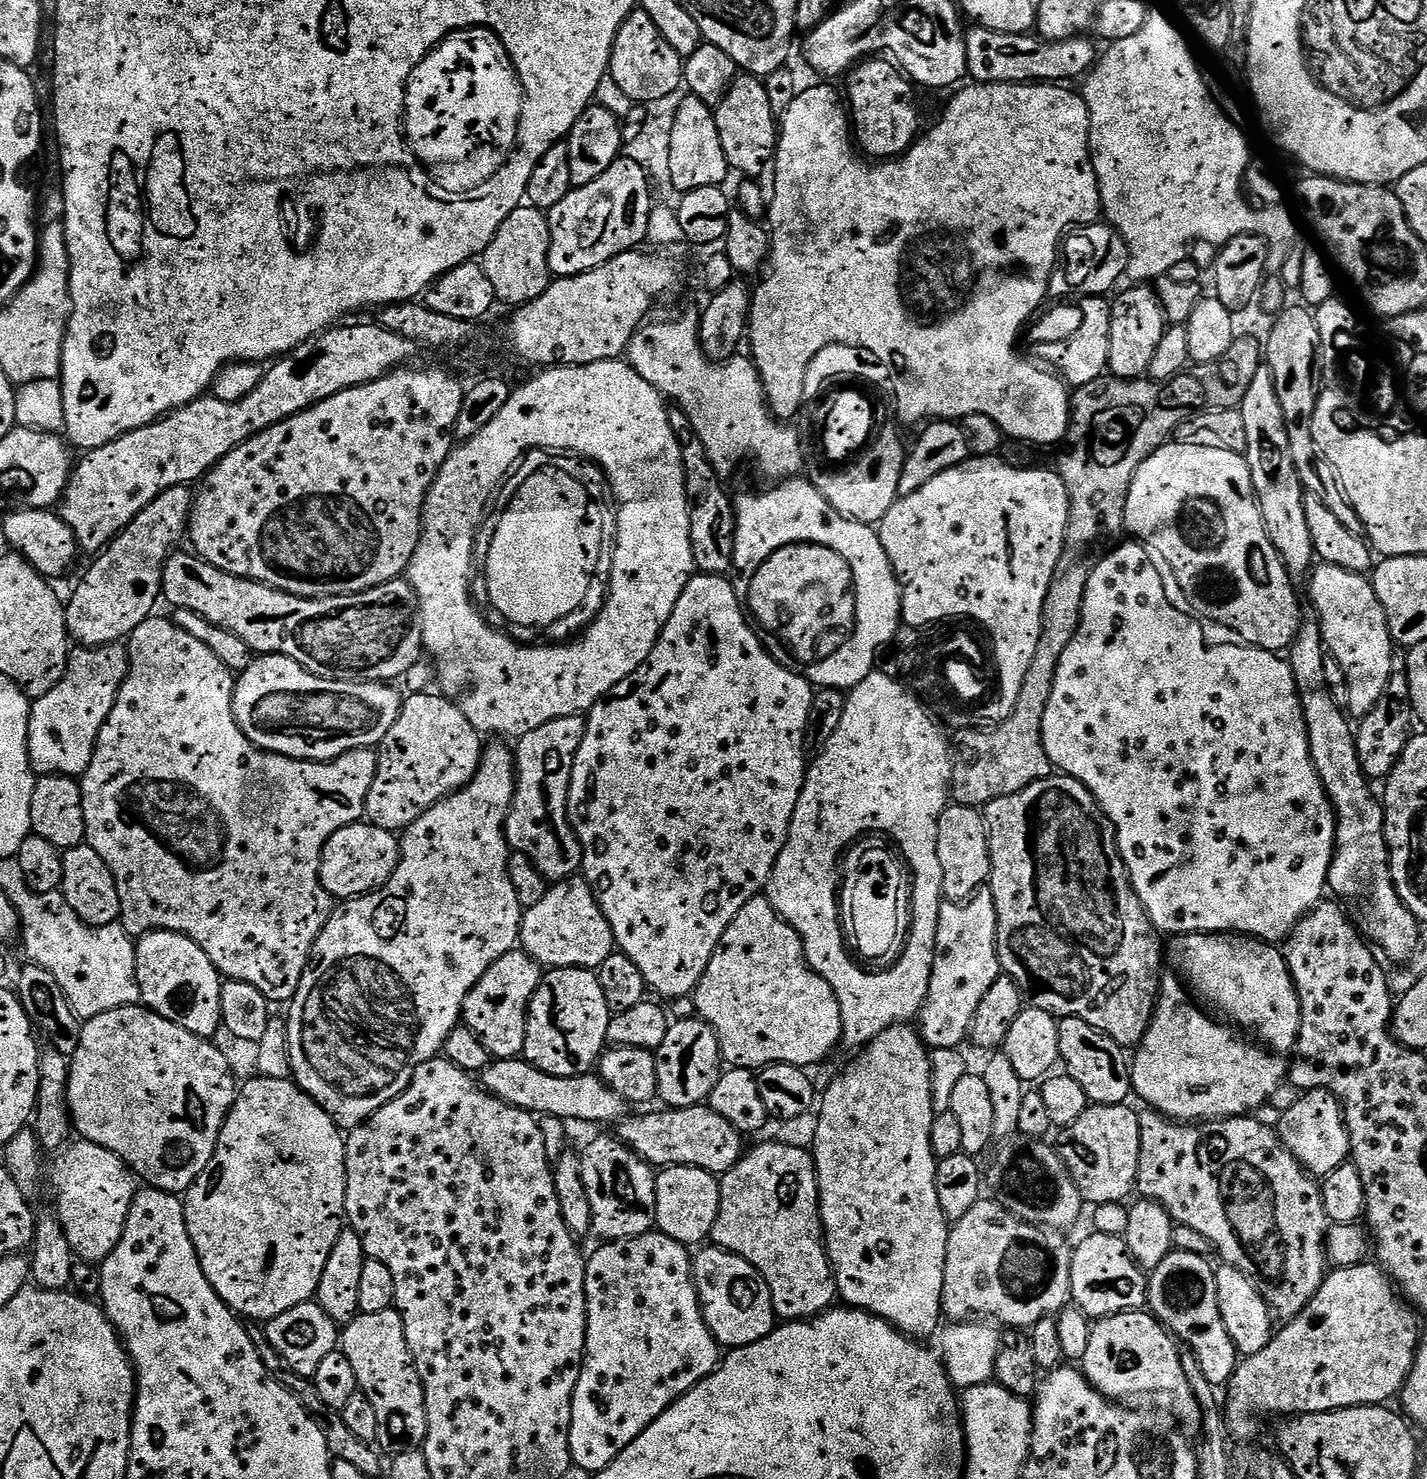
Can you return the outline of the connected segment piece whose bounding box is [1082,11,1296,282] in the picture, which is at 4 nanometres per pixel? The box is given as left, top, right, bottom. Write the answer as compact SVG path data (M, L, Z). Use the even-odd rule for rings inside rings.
M1149 11L1145 15L1140 29L1134 34L1130 34L1130 38L1111 41L1105 47L1108 49L1099 53L1096 63L1092 65L1091 72L1087 73L1086 79L1083 81L1083 84L1085 84L1082 99L1084 109L1088 112L1086 156L1090 161L1090 171L1096 181L1098 208L1103 219L1116 233L1119 243L1126 253L1126 276L1129 276L1132 279L1129 281L1132 282L1148 282L1144 280L1156 280L1159 276L1161 278L1167 277L1170 266L1174 266L1179 260L1185 259L1185 249L1196 242L1221 246L1230 242L1236 236L1259 238L1264 244L1266 242L1270 247L1276 248L1273 252L1269 251L1267 253L1267 263L1278 266L1285 259L1285 249L1289 247L1287 244L1296 236L1296 220L1284 209L1285 205L1283 203L1271 206L1251 206L1246 202L1243 202L1244 204L1232 204L1236 200L1236 188L1238 192L1239 184L1250 163L1248 140L1232 125L1235 123L1221 111L1216 102L1208 95L1205 79L1202 76L1200 78L1200 74L1196 70L1196 60L1192 57L1191 50L1188 49L1189 37L1183 31L1181 32L1172 25L1172 20L1166 13Z

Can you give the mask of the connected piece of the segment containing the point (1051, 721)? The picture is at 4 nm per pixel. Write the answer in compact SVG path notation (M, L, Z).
M1139 542L1128 543L1132 544L1120 544L1109 556L1095 561L1088 575L1080 625L1062 654L1062 662L1058 662L1054 690L1050 702L1046 702L1046 714L1042 718L1044 749L1053 769L1082 782L1082 786L1086 786L1100 803L1108 821L1116 827L1116 841L1132 879L1132 888L1159 932L1172 932L1173 937L1210 932L1243 934L1261 942L1287 941L1302 917L1325 899L1328 871L1336 852L1336 811L1310 758L1304 707L1300 705L1298 690L1294 686L1294 674L1283 655L1261 648L1250 648L1239 642L1208 648L1200 629L1201 621L1183 607L1175 608L1168 601L1168 592L1160 577L1161 569L1148 549Z

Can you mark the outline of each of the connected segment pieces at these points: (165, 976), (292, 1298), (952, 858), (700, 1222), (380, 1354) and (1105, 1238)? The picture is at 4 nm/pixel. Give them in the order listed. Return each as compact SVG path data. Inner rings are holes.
M147 932L135 941L136 977L143 1007L170 1022L178 1022L182 1030L212 1038L222 1027L220 1007L222 994L220 971L189 936L177 932Z
M259 1074L245 1079L239 1085L236 1101L218 1134L218 1146L202 1174L183 1193L184 1213L186 1214L186 1230L190 1234L190 1242L194 1242L194 1250L198 1254L198 1262L214 1290L224 1303L241 1317L249 1316L252 1322L267 1322L278 1314L290 1310L299 1304L309 1303L318 1290L318 1282L322 1278L322 1270L326 1270L326 1258L330 1258L330 1250L334 1250L334 1242L346 1224L344 1203L346 1202L346 1170L345 1137L342 1129L326 1114L322 1106L314 1098L310 1098L291 1079L279 1080Z
M957 803L944 809L938 822L938 862L942 862L943 899L949 904L971 900L978 889L989 883L992 874L990 846L981 809Z
M674 1164L656 1172L656 1228L680 1244L703 1245L714 1230L719 1205L720 1181L713 1173L685 1164Z
M395 1307L378 1310L378 1314L360 1312L353 1316L342 1328L342 1351L350 1358L350 1366L354 1366L357 1389L370 1398L378 1413L379 1447L392 1458L423 1449L428 1433L426 1398L422 1378L418 1378L416 1363L406 1342L402 1318Z
M1093 1231L1080 1245L1072 1248L1070 1266L1071 1303L1081 1308L1085 1316L1099 1318L1119 1312L1131 1312L1145 1307L1148 1300L1148 1280L1145 1269L1133 1260L1122 1236Z

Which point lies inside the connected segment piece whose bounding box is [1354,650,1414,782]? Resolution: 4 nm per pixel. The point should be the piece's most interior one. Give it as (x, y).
(1381, 736)

